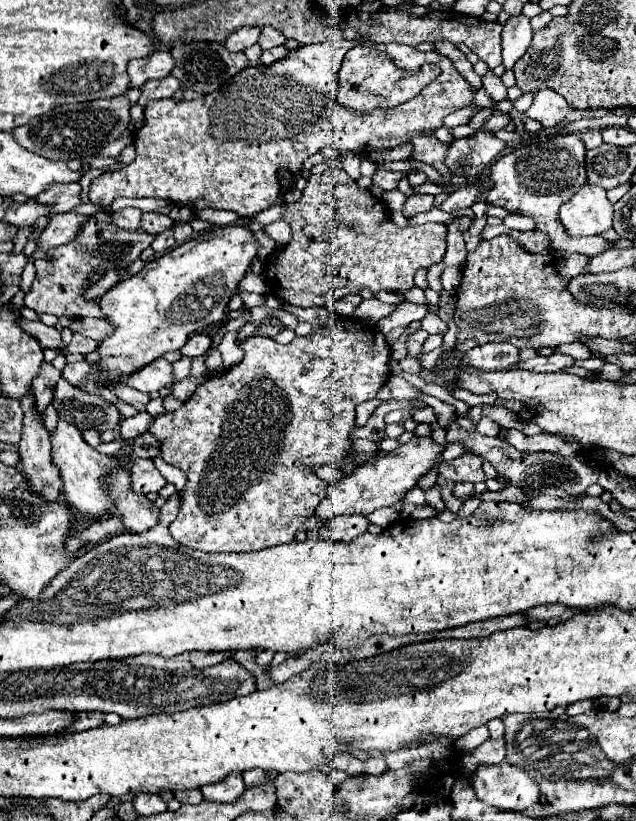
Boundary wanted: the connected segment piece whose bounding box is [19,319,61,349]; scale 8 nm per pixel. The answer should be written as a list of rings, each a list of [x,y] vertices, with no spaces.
[[[19,319],[19,327],[25,333],[31,333],[31,337],[35,337],[39,341],[39,345],[45,347],[59,347],[61,343],[61,335],[55,327],[47,327],[41,321],[27,321],[27,319]]]

